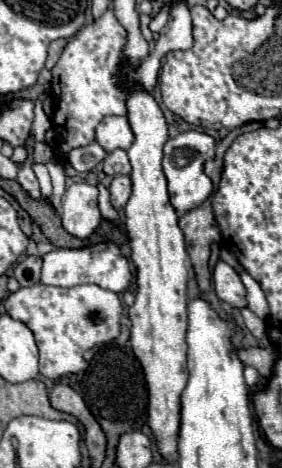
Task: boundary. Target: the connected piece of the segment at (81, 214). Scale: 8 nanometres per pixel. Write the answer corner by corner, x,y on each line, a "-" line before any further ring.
76,182
66,190
60,210
62,226
76,238
88,238
100,226
98,188
86,182

